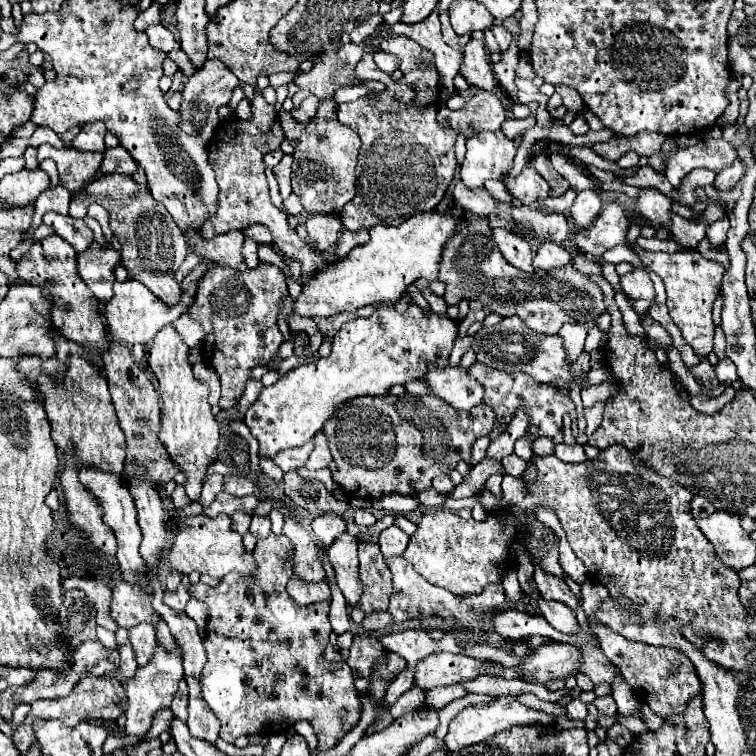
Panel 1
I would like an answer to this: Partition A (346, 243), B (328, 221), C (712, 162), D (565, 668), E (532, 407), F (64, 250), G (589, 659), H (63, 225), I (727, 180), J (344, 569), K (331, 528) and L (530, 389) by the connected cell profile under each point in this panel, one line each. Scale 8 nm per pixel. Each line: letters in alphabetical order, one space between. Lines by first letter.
A
B
C
D
E L
F
G
H
I
J
K

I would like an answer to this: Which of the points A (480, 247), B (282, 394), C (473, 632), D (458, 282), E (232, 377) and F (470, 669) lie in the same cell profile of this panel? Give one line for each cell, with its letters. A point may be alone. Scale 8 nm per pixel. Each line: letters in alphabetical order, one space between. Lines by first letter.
A D
B
C
E
F

